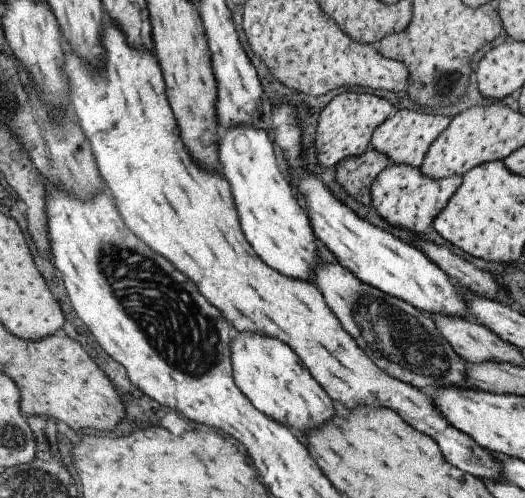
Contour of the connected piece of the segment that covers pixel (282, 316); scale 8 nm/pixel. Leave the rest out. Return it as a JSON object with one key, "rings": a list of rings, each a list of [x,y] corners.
{"rings":[[[105,19],[101,29],[101,43],[106,50],[106,58],[104,58],[104,70],[96,74],[92,70],[88,72],[88,68],[80,68],[86,64],[82,64],[69,50],[62,36],[59,41],[65,52],[63,71],[67,76],[69,88],[69,113],[87,138],[106,193],[109,198],[110,194],[114,196],[118,214],[124,220],[124,224],[132,230],[132,234],[136,234],[150,250],[170,260],[180,274],[188,276],[188,280],[196,284],[198,292],[212,306],[216,306],[230,324],[234,324],[238,333],[260,332],[262,336],[272,336],[272,339],[278,338],[284,344],[288,344],[298,354],[302,364],[310,370],[312,378],[322,386],[322,390],[328,392],[332,400],[338,400],[344,408],[352,410],[362,404],[366,408],[390,408],[406,424],[430,436],[438,444],[448,464],[478,478],[504,481],[501,480],[501,464],[495,461],[495,454],[477,445],[470,436],[447,423],[447,420],[437,413],[427,391],[421,391],[411,384],[388,376],[383,370],[374,366],[374,362],[368,360],[368,356],[364,356],[364,352],[354,344],[354,340],[342,330],[332,312],[328,312],[328,306],[324,304],[324,298],[320,296],[316,285],[280,276],[276,270],[268,268],[266,264],[262,266],[262,260],[252,252],[250,244],[244,240],[242,232],[238,230],[240,226],[236,210],[232,206],[228,182],[218,174],[200,170],[186,154],[178,136],[174,116],[166,102],[164,82],[158,64],[148,52],[132,50],[114,22]]]}

